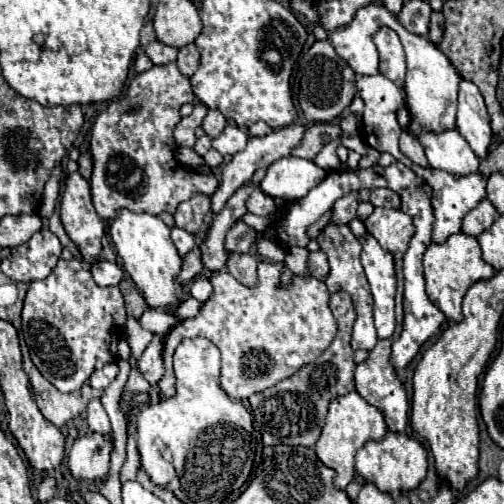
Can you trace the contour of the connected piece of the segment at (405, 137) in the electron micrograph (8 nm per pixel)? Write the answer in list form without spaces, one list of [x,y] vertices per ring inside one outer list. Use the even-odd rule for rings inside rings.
[[[404,130],[402,136],[400,136],[400,150],[402,150],[412,162],[416,162],[416,164],[420,164],[420,166],[428,166],[428,160],[426,160],[426,156],[424,156],[424,148],[420,146],[420,142],[418,142],[408,130]]]

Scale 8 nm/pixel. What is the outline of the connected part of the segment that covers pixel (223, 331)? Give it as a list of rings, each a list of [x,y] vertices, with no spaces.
[[[260,260],[258,262],[258,282],[256,286],[244,286],[240,284],[230,272],[220,270],[214,272],[210,276],[210,284],[214,288],[212,296],[202,304],[200,312],[194,318],[182,320],[178,322],[174,328],[170,328],[170,332],[164,336],[164,376],[158,382],[158,388],[162,392],[162,396],[172,396],[174,394],[174,370],[172,370],[172,354],[176,350],[176,346],[184,340],[184,338],[194,338],[194,336],[204,336],[210,338],[218,350],[222,352],[222,376],[220,376],[220,386],[224,388],[224,392],[234,398],[234,400],[246,400],[256,392],[262,392],[266,388],[272,388],[274,384],[278,384],[280,380],[292,376],[296,370],[300,370],[302,366],[314,362],[334,340],[336,336],[336,318],[328,306],[328,290],[324,286],[324,282],[312,278],[312,276],[298,276],[294,274],[288,286],[280,284],[280,274],[284,270],[284,264],[276,264],[276,262],[266,262]]]

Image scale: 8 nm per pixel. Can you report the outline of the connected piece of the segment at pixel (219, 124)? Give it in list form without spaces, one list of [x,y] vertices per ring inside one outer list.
[[[208,110],[204,122],[202,122],[202,128],[204,132],[210,136],[210,138],[216,138],[222,134],[222,130],[226,128],[226,118],[218,112],[218,110]]]

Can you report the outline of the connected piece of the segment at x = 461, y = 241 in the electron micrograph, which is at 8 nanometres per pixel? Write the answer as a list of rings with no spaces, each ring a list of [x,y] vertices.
[[[464,232],[452,234],[442,244],[432,242],[424,252],[422,266],[424,266],[424,278],[426,278],[426,294],[446,314],[446,318],[450,318],[454,322],[460,322],[460,318],[462,318],[460,306],[462,306],[462,298],[464,298],[468,286],[472,286],[474,282],[480,282],[484,278],[492,278],[492,274],[496,272],[488,262],[484,262],[478,240]]]

